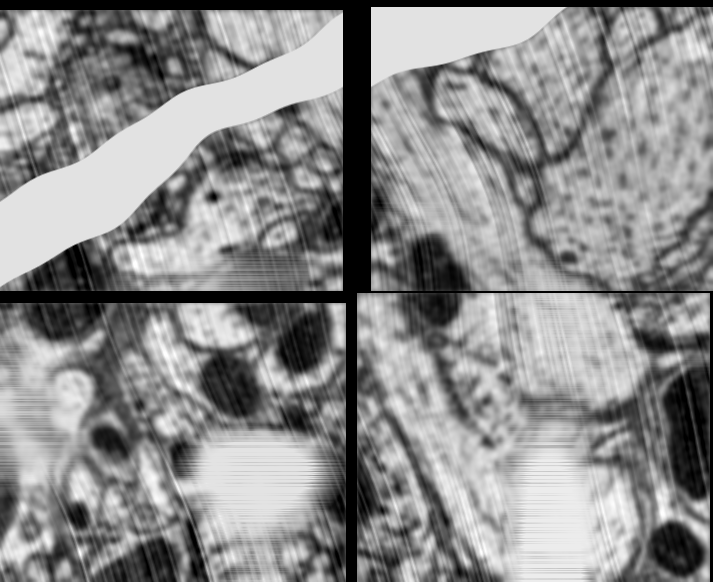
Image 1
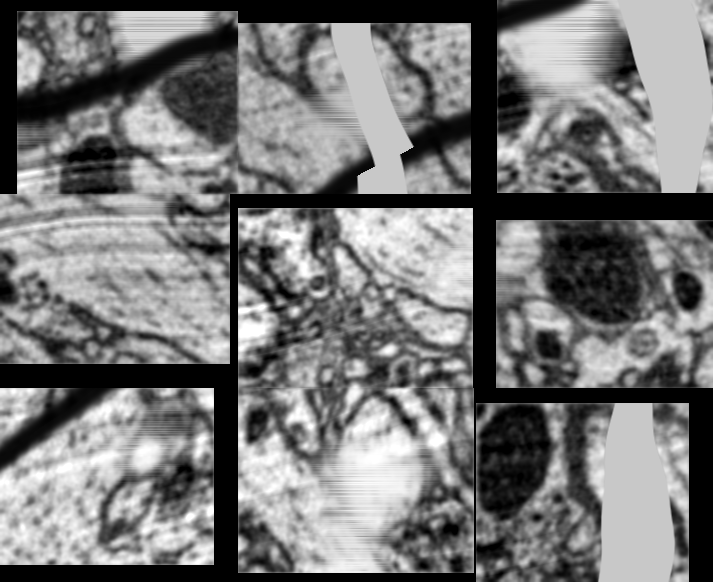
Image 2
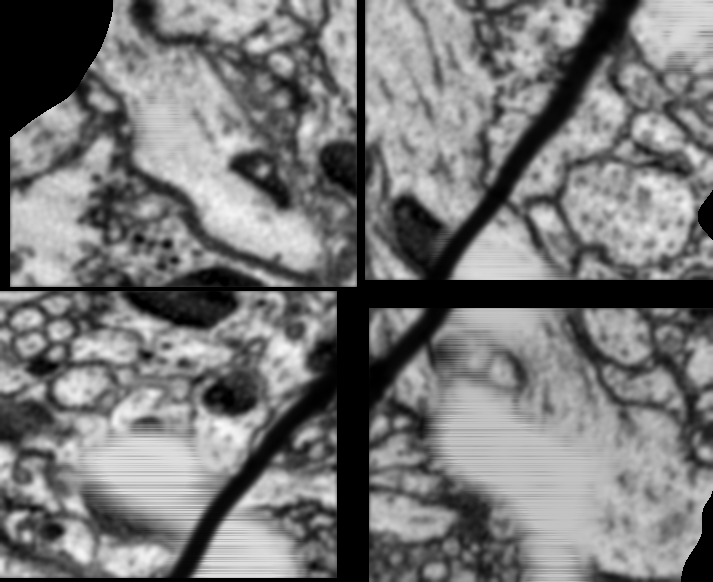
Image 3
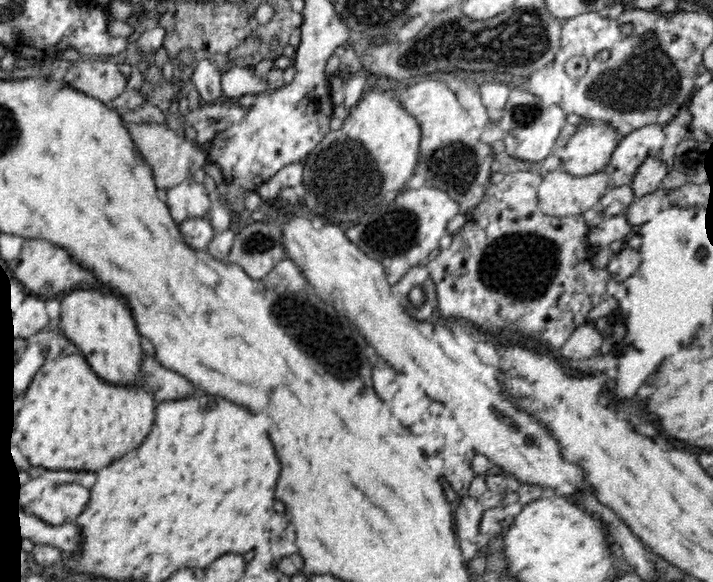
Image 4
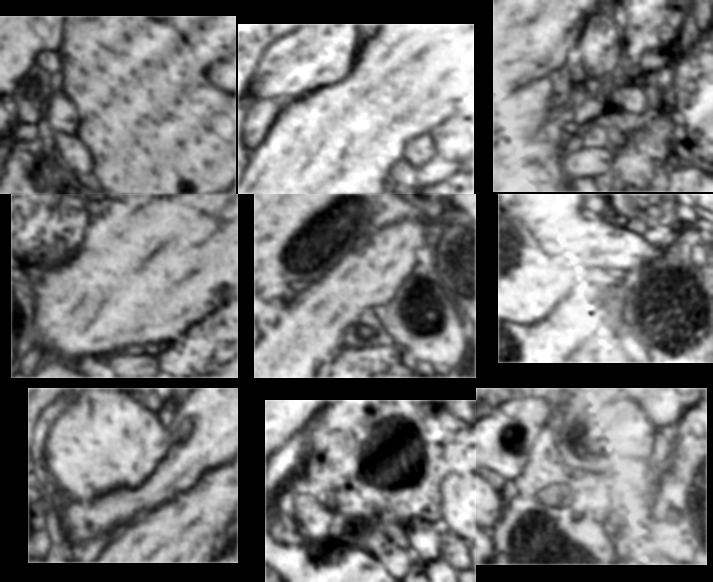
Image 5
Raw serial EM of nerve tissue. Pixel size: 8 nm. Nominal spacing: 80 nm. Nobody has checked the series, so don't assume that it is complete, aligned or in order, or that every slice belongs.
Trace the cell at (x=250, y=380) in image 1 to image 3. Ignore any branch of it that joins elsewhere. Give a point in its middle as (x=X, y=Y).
(x=228, y=395)

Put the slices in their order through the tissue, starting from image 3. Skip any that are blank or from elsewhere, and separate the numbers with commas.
3, 2, 4, 5, 1

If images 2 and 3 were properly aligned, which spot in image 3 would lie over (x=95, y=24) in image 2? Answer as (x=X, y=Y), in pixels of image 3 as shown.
(x=441, y=561)

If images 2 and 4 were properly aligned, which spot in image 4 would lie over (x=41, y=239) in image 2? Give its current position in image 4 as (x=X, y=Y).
(x=371, y=454)

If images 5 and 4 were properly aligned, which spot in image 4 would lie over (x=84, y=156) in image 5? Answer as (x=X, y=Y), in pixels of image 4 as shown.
(x=226, y=563)

